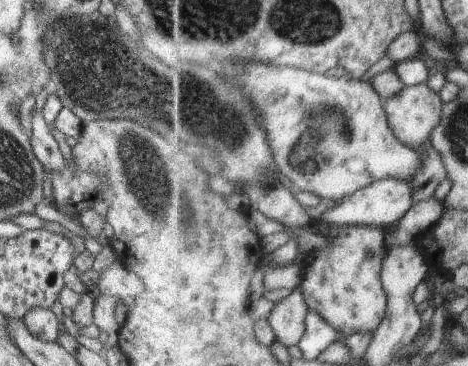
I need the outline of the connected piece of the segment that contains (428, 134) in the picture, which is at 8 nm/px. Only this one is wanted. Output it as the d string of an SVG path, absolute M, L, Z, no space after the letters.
M420 84L406 86L403 92L396 94L396 97L385 101L385 108L388 112L389 124L399 140L415 150L426 151L427 143L431 143L432 132L443 116L444 104L440 93L435 93L426 84Z

